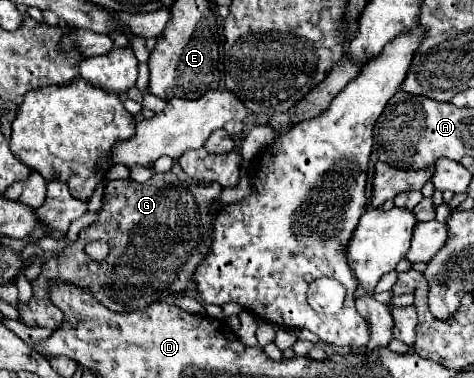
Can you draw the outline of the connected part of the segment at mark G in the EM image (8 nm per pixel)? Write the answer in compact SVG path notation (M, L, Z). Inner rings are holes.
M179 165L167 173L153 175L147 183L121 179L109 181L99 219L79 233L79 239L65 249L63 257L45 263L43 273L33 283L33 297L27 303L17 301L19 321L27 327L57 329L63 315L53 303L49 303L45 285L51 279L81 277L77 267L87 267L87 285L99 285L99 301L119 313L145 309L155 301L187 291L199 265L211 251L215 225L211 205L219 199L221 191L223 187L217 183L189 181ZM89 241L107 241L109 255L99 263L87 261L83 249Z

